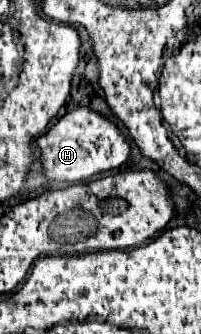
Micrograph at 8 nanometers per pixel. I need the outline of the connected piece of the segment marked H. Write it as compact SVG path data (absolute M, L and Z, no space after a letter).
M79 107L75 111L65 113L47 133L37 137L37 147L41 151L45 177L51 181L65 183L85 181L93 175L117 169L129 157L129 145L121 131L89 107Z

